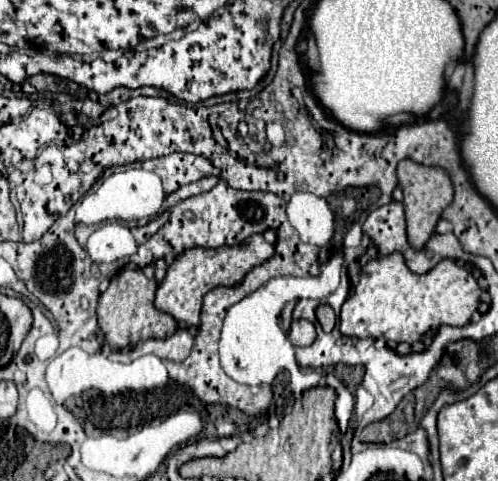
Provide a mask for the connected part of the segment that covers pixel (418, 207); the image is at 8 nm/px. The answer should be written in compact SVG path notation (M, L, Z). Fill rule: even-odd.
M401 160L397 164L397 178L399 178L399 186L403 190L403 204L405 204L405 218L407 218L407 236L409 236L409 244L415 250L421 250L427 240L431 238L431 234L435 232L437 220L441 218L441 212L451 204L453 200L453 182L447 174L447 170L437 168L437 166L423 166L417 164L413 160Z

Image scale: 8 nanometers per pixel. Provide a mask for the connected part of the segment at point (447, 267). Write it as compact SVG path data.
M401 252L369 260L361 270L361 280L353 294L345 300L339 314L339 330L343 336L385 338L413 344L427 330L441 324L465 326L479 306L481 288L473 274L455 260L445 258L427 274L417 276L403 260Z

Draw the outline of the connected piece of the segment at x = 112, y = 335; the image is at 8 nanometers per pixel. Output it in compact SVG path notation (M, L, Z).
M123 270L111 280L109 288L99 296L97 308L99 326L111 348L125 348L127 344L137 344L137 340L147 338L167 338L177 330L175 318L155 308L155 290L157 280L147 278L143 270Z

